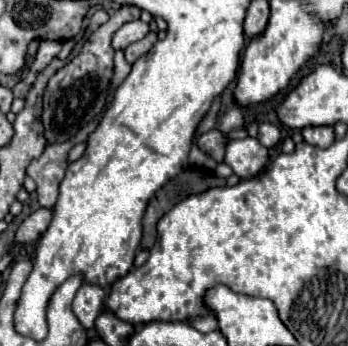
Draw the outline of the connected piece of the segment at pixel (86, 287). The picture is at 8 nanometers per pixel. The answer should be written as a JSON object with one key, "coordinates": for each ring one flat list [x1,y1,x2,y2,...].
{"coordinates":[[81,284,73,300,73,314,83,328,93,328,95,318,101,314,105,302,105,290,93,284]]}

